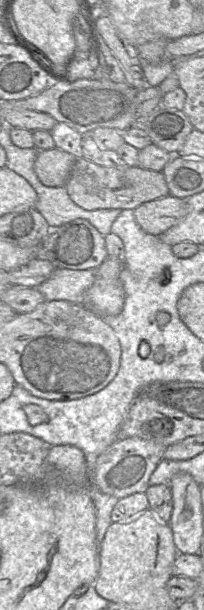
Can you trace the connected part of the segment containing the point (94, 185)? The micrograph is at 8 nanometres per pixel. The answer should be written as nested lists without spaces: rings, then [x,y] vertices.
[[[85,157],[76,160],[65,187],[73,202],[85,210],[135,209],[145,202],[169,195],[162,171],[152,171],[140,166],[105,167]]]

